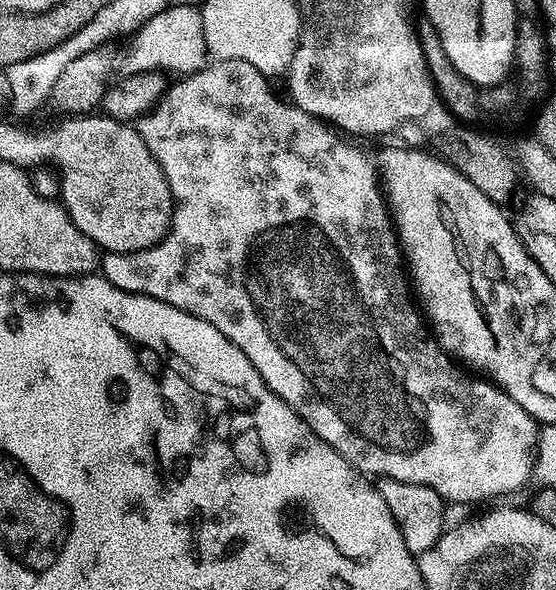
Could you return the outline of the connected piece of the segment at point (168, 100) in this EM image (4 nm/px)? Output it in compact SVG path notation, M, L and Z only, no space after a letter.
M245 59L212 60L206 68L180 76L176 81L179 81L176 85L166 86L163 96L137 121L141 139L145 139L145 147L153 151L153 159L157 159L171 188L171 197L175 201L171 227L157 244L148 249L136 253L104 252L101 257L101 276L113 283L113 287L121 287L121 291L161 299L197 319L205 319L205 323L213 323L213 327L217 327L217 331L221 331L221 335L229 340L235 337L232 343L239 341L237 347L243 345L241 351L245 351L246 356L251 353L249 363L253 363L253 367L259 365L258 372L263 369L260 373L263 382L268 387L275 385L273 392L289 403L289 407L293 407L298 417L302 417L322 441L329 443L329 447L333 447L364 475L375 479L392 477L405 483L427 485L447 503L503 497L506 493L517 492L527 480L530 482L540 432L537 422L498 385L482 376L462 373L451 354L433 336L424 314L413 300L413 289L409 284L409 273L405 268L397 230L372 158L370 161L361 150L342 141L347 139L328 128L318 117L301 111L286 100L279 101L278 95L271 90L272 82L261 71L257 71L253 63L245 63Z

